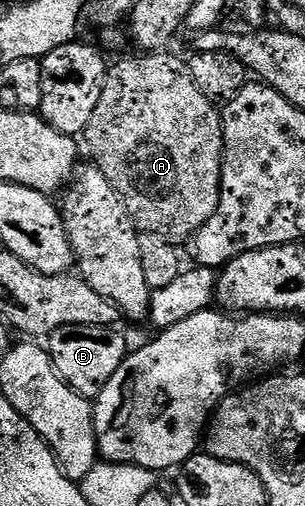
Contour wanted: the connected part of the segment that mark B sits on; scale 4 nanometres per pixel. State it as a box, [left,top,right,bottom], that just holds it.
[48,326,126,400]

